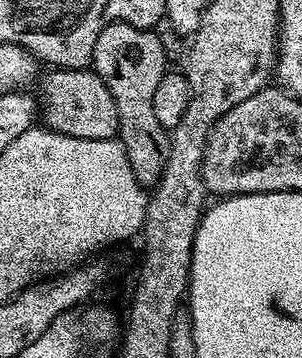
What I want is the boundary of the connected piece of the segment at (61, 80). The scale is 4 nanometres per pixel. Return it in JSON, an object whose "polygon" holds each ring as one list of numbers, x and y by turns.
{"polygon":[[54,69,42,83,40,115,45,126,64,133,68,137,85,139,113,139,118,133,118,113,108,85,93,70,67,71]]}

